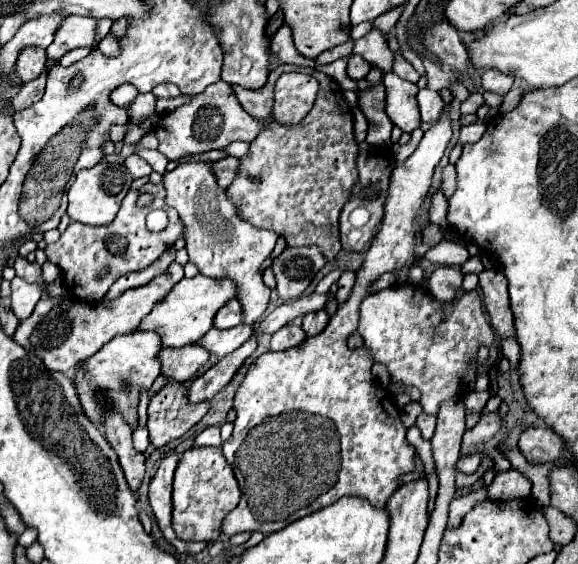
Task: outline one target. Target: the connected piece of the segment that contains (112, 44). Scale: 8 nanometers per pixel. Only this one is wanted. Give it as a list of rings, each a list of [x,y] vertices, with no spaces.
[[[109,33],[98,44],[98,49],[106,56],[117,56],[120,54],[118,39]]]

